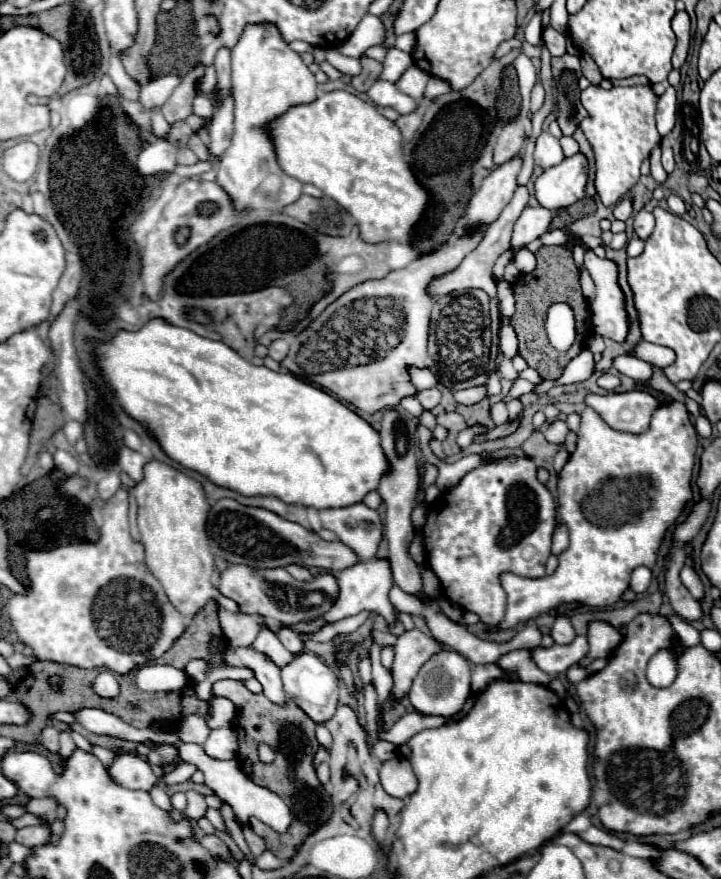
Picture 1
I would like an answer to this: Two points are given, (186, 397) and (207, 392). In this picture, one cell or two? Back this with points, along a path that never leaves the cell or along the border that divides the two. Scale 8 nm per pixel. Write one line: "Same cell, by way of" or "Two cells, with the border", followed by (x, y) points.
Same cell, by way of (197, 397)

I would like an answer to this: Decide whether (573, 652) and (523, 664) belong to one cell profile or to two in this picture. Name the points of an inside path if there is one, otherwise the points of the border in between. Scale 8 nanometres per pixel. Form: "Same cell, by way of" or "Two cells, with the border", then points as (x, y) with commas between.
Two cells, with the border (532, 650), (532, 658), (534, 659), (536, 666), (539, 667), (541, 671), (544, 671), (548, 676), (551, 676), (552, 678)

